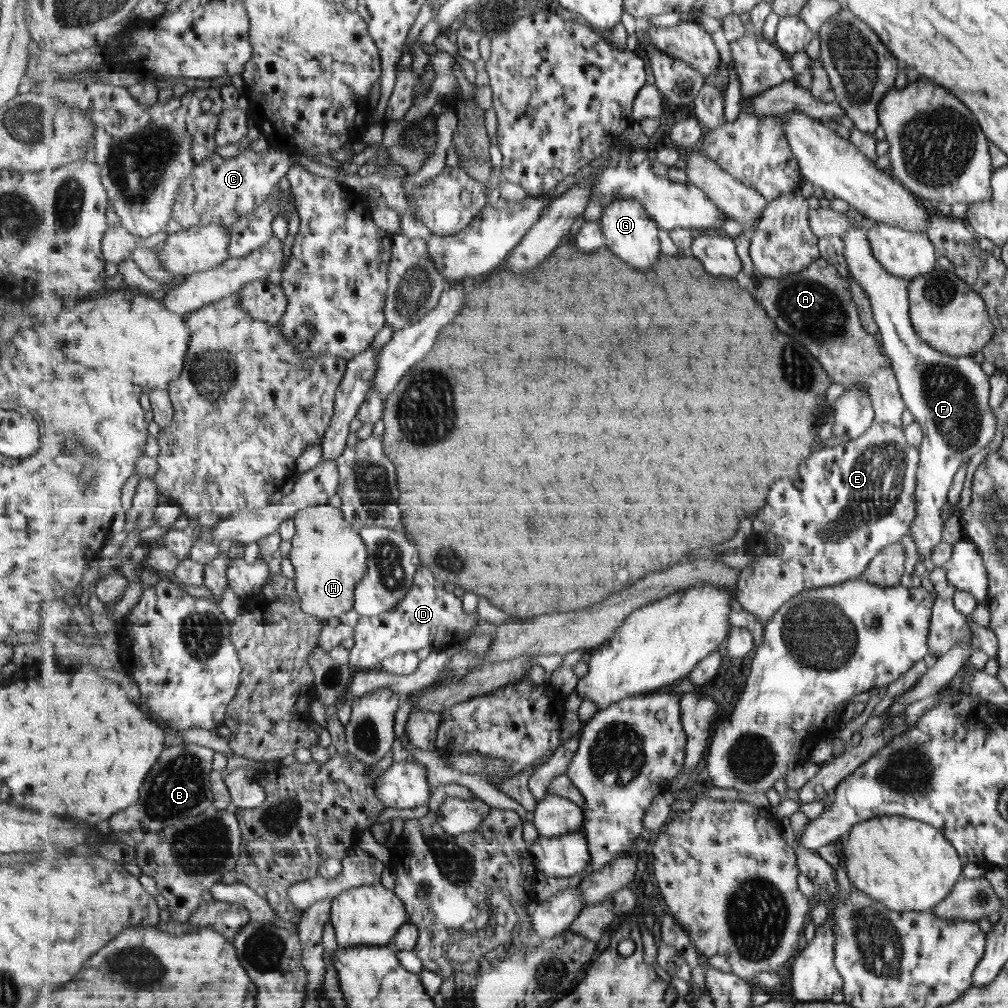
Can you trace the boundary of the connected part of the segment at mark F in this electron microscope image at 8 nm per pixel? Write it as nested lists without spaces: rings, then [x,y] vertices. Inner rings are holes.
[[[852,228],[840,237],[845,244],[844,257],[851,276],[857,279],[872,302],[874,319],[880,328],[880,340],[898,381],[898,391],[906,409],[922,431],[918,446],[917,510],[908,535],[915,541],[917,555],[929,558],[931,547],[941,542],[941,507],[959,466],[968,463],[993,438],[996,412],[990,406],[990,378],[971,356],[954,357],[931,348],[914,331],[909,315],[909,281],[889,274],[874,257],[868,233]]]

